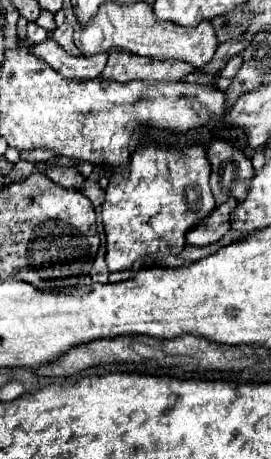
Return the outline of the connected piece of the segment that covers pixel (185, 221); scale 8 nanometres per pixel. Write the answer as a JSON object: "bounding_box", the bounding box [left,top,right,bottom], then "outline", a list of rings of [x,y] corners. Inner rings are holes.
{"bounding_box":[102,140,214,272],"outline":[[[142,140],[130,158],[128,174],[116,172],[110,176],[106,200],[102,204],[102,222],[108,238],[106,264],[112,272],[126,270],[136,258],[180,254],[186,232],[214,210],[214,196],[210,192],[210,160],[204,146],[194,148],[166,148],[156,140]],[[164,162],[168,162],[170,178],[164,180]]]}

